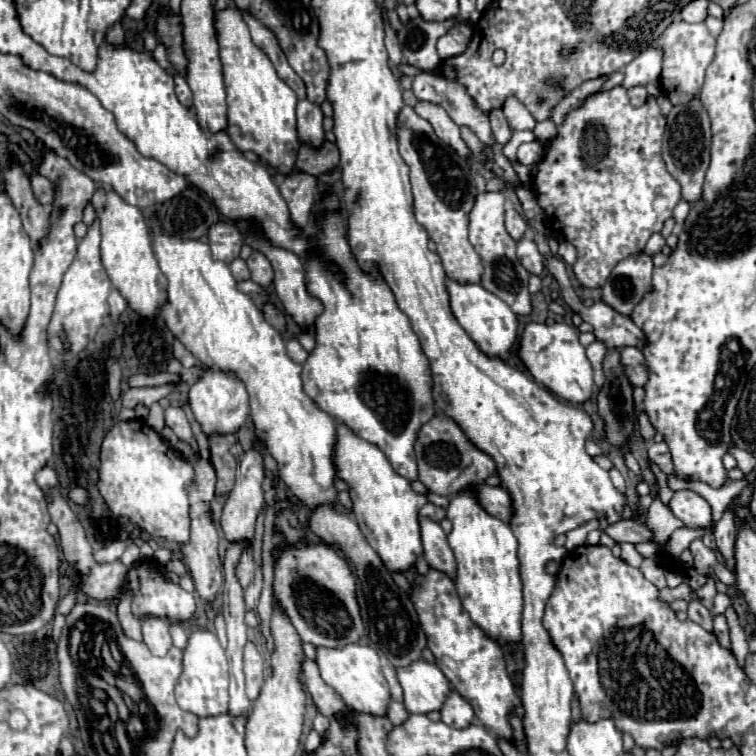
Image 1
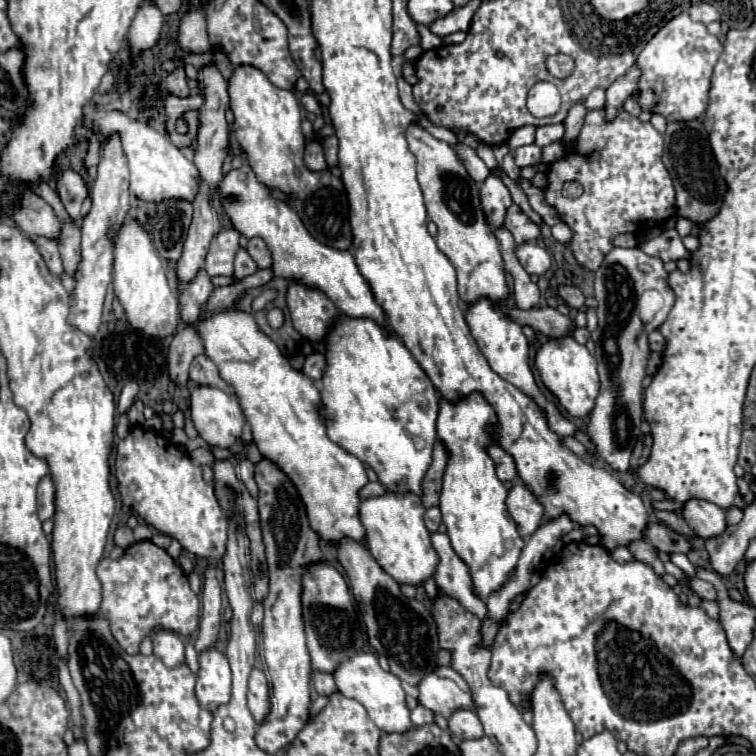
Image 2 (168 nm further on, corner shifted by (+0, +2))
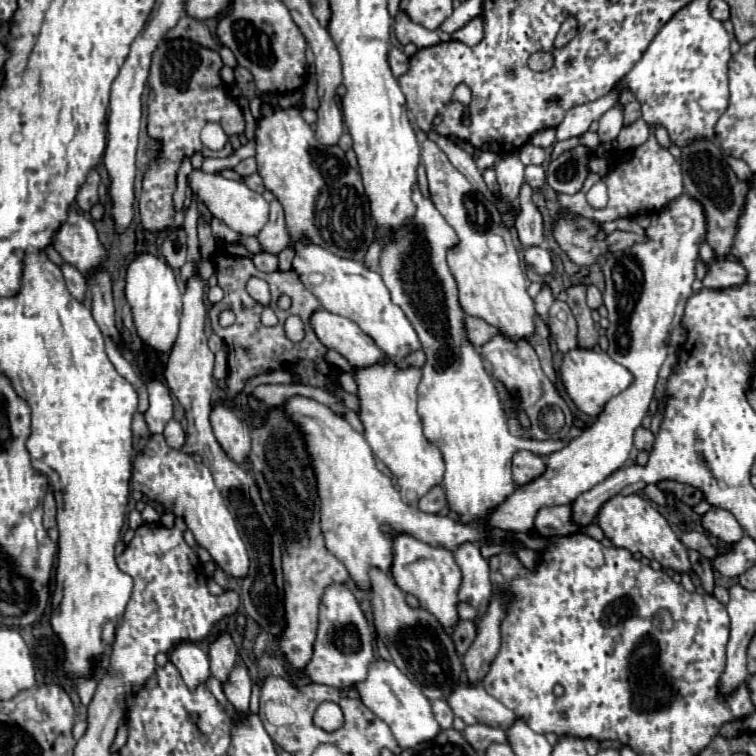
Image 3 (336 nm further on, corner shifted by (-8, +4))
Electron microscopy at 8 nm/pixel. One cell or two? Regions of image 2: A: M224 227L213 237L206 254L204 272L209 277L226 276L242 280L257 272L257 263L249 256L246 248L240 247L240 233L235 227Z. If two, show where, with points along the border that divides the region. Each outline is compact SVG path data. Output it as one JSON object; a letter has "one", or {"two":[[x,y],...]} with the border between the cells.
{"A":{"two":[[239,246],[233,258],[232,276]]}}

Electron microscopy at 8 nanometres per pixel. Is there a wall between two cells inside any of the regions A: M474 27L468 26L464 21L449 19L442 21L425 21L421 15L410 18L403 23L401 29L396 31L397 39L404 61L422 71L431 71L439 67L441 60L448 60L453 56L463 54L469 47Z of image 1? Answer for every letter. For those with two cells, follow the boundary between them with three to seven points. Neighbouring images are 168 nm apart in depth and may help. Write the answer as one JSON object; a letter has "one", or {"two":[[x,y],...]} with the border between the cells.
{"A":{"two":[[456,19],[435,44],[437,55],[441,59]]}}

